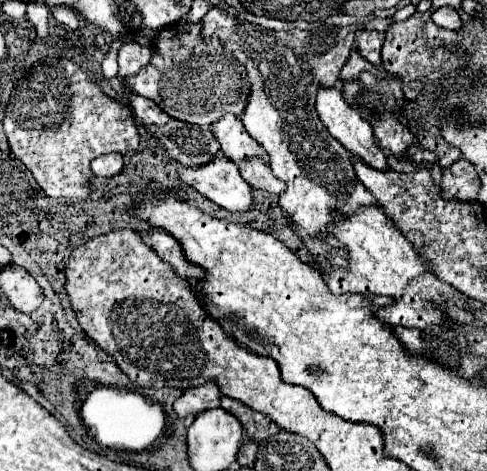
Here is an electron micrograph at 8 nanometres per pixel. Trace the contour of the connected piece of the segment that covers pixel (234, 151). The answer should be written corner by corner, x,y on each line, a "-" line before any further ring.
224,115
216,123
212,123
210,129
228,159
242,161
248,157
262,157
264,161
268,161
266,151
262,151
256,139
248,135
248,131
244,129
242,121
236,115

